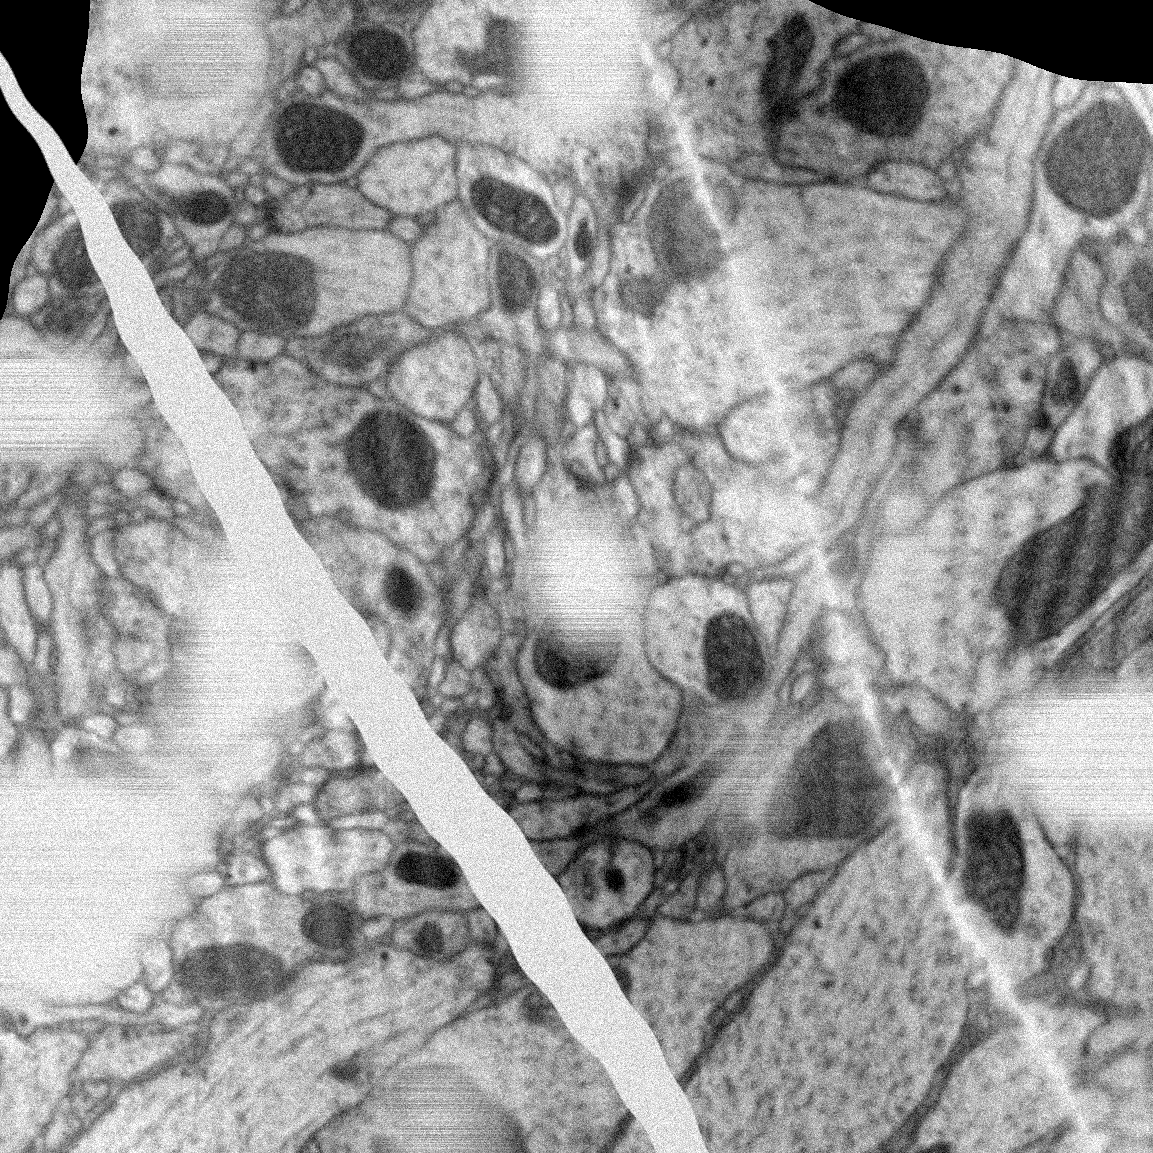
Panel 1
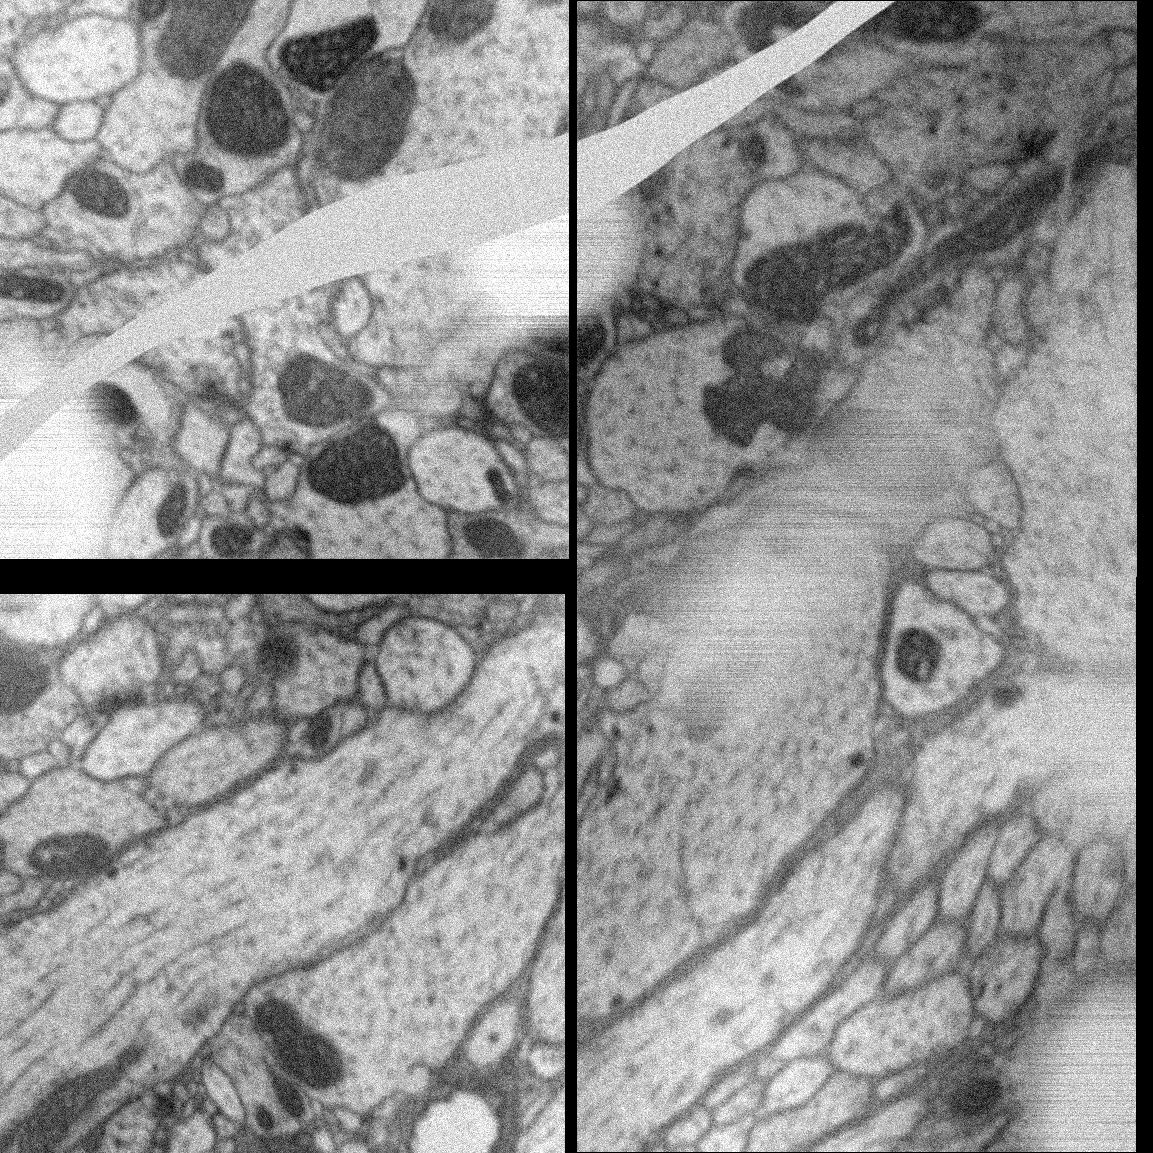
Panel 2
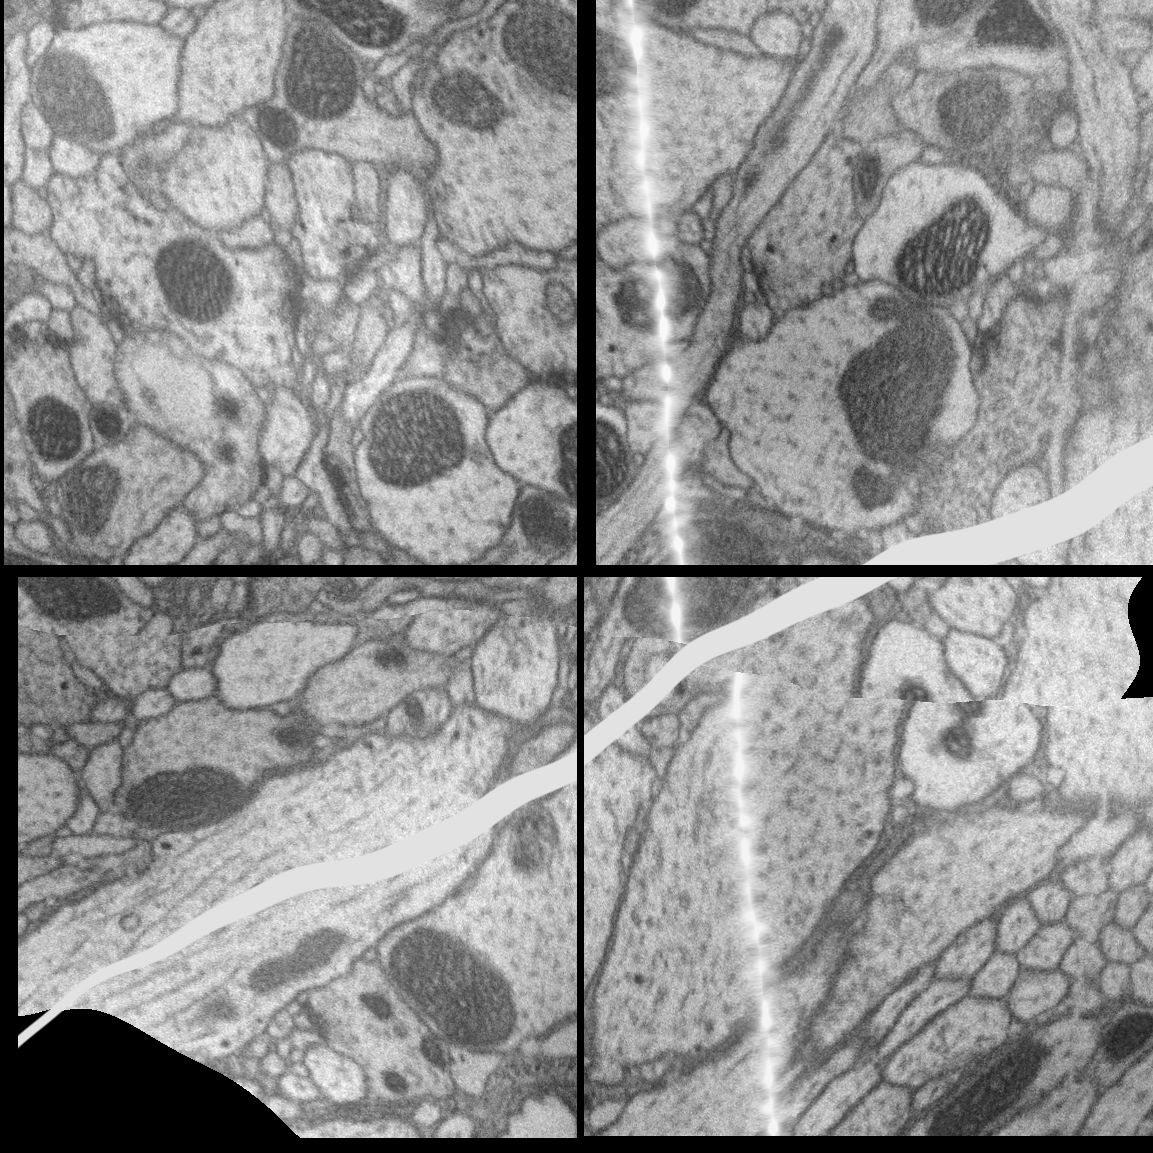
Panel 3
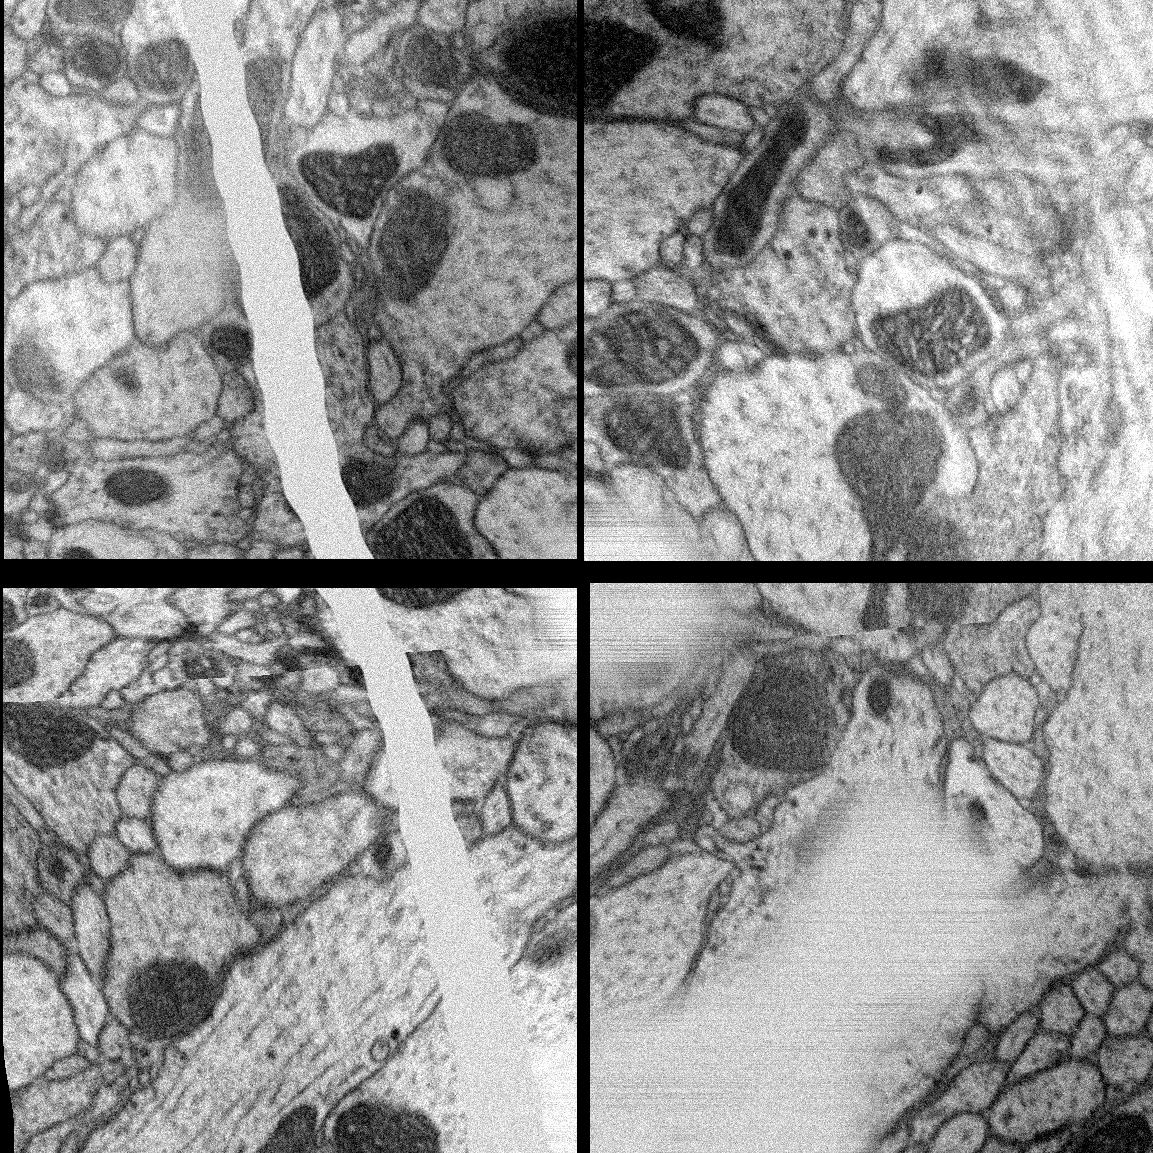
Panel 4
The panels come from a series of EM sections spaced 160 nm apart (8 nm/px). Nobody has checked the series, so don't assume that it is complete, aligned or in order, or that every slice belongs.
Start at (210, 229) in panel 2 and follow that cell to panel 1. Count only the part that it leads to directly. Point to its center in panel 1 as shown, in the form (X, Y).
(489, 402)

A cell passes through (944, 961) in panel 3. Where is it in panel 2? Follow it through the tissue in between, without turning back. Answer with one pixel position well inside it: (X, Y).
(967, 872)

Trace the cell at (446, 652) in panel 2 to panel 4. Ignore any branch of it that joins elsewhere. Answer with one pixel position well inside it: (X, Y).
(558, 777)

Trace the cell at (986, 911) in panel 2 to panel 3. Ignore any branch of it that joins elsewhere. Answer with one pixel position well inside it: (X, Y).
(995, 979)

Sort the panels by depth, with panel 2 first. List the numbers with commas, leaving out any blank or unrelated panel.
2, 4, 3, 1

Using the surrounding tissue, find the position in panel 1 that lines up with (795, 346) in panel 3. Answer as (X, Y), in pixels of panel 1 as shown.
(941, 516)

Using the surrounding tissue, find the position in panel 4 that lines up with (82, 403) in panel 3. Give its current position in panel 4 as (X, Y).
(19, 595)

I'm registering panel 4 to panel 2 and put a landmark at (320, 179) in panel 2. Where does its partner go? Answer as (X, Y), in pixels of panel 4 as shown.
(363, 314)

